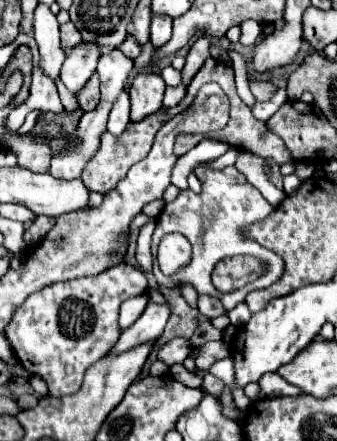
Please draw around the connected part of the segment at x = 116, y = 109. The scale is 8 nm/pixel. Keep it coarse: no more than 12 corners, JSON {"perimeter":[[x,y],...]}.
{"perimeter":[[122,91],[108,115],[108,131],[120,135],[130,123],[130,99]]}

